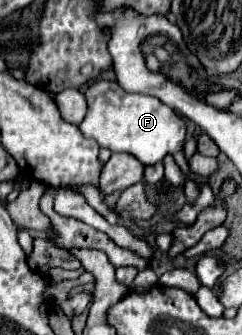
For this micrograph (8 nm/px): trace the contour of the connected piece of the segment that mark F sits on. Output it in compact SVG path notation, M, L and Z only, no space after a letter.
M96 80L88 86L84 96L88 100L88 114L82 120L80 130L86 138L96 140L100 146L110 148L112 152L128 152L146 166L160 162L166 154L172 154L183 173L186 176L191 173L188 160L182 156L186 124L170 106L162 104L154 96L124 92L112 80Z

